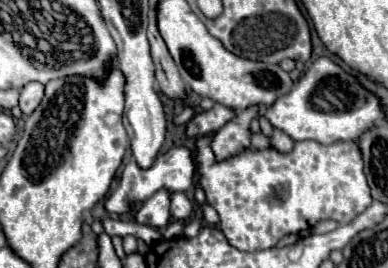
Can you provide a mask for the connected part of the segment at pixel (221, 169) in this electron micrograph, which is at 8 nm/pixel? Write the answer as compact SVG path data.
M214 135L196 139L196 173L198 185L206 191L206 203L212 205L220 217L220 231L228 243L240 251L260 251L274 247L284 235L312 229L318 221L334 219L338 223L352 221L358 213L372 205L370 187L364 175L364 161L358 143L338 141L334 145L322 145L318 141L296 141L290 153L268 149L244 149L230 159L218 161L212 151Z

